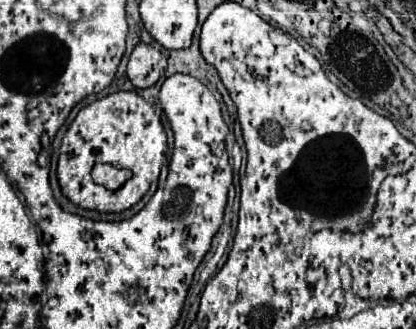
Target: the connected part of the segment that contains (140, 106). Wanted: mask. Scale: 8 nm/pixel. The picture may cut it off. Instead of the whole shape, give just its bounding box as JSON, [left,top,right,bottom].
[57,92,167,212]

